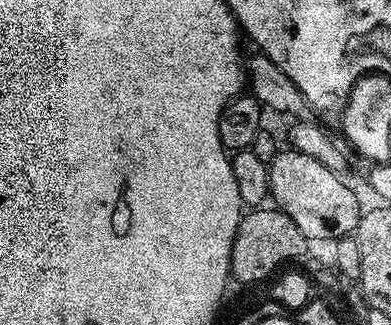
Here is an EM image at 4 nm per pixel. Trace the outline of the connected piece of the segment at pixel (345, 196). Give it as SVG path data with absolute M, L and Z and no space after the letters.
M293 148L279 149L278 155L268 163L270 167L270 193L277 209L287 214L308 240L330 238L337 240L353 235L362 219L364 206L358 203L354 190L342 179L341 173L324 168L320 160L304 156Z

